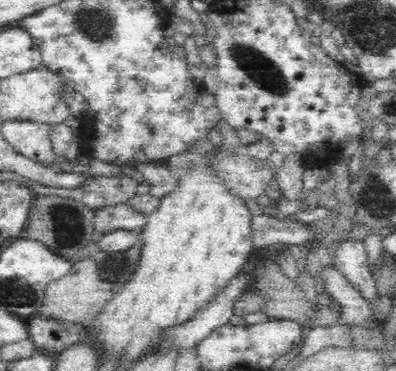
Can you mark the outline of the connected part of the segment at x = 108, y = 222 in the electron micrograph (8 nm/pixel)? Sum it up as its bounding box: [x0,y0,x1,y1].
[91,203,150,235]

